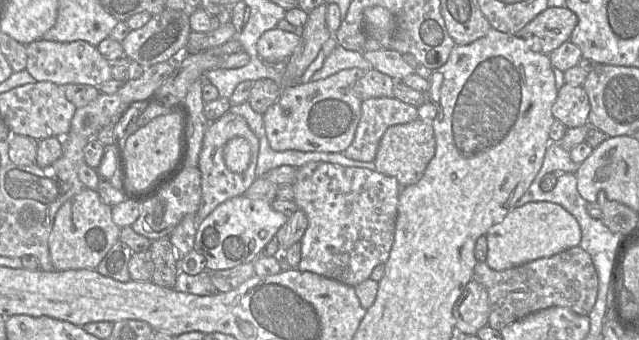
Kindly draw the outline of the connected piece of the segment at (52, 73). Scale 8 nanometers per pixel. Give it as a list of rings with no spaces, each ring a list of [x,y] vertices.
[[[41,38],[25,46],[27,54],[25,69],[36,81],[50,81],[57,85],[78,83],[96,87],[112,79],[109,61],[96,46],[87,41],[58,42]]]

